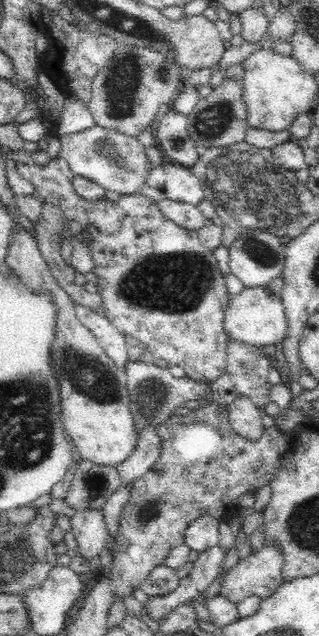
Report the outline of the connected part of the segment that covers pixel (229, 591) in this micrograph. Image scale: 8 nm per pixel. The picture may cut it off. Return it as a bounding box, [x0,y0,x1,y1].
[218,543,285,605]

